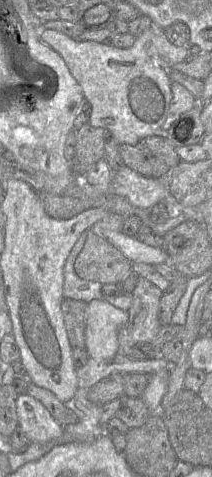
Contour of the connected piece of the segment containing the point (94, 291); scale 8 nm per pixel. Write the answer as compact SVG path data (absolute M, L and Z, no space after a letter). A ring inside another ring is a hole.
M87 231L80 235L65 262L63 297L89 303L96 299L103 300L104 295L102 294L103 285L101 283L81 279L74 269L75 261L84 247L86 239Z

